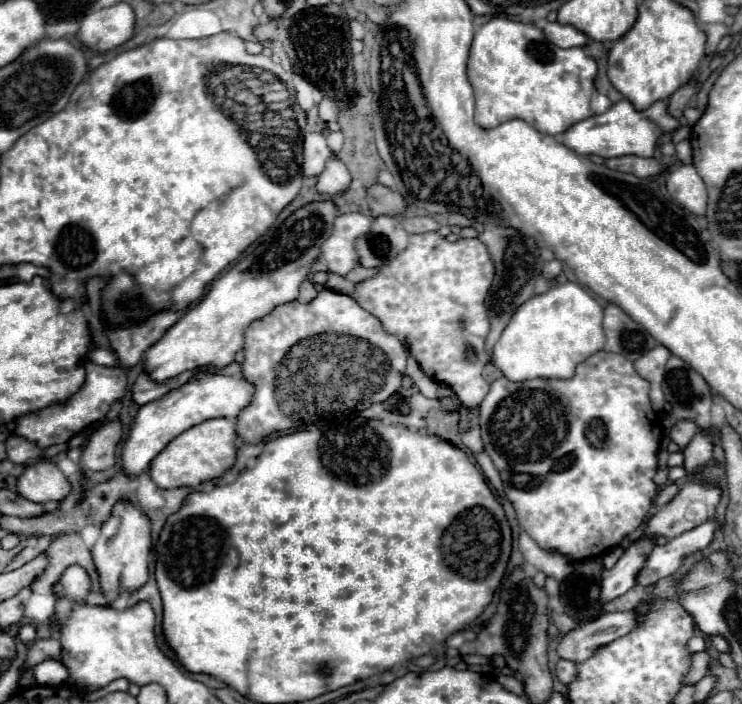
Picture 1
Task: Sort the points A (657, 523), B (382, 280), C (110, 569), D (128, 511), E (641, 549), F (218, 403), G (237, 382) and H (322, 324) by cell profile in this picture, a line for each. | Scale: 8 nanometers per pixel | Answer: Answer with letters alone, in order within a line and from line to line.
A
B
C D
E
F G
H

